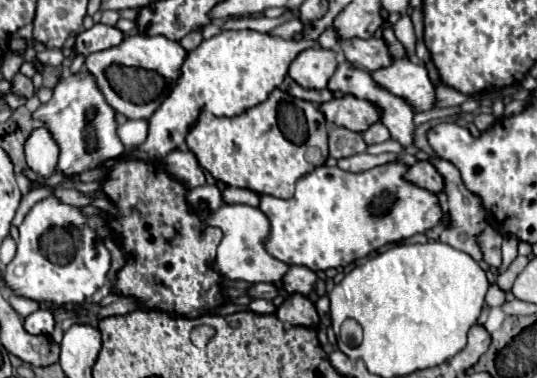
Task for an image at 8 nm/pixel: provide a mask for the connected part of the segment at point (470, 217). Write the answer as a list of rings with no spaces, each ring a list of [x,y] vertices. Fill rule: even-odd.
[[[432,159],[432,163],[436,165],[436,169],[442,173],[444,181],[446,181],[446,195],[448,195],[448,215],[450,215],[450,223],[442,229],[440,233],[440,241],[442,243],[448,243],[464,253],[468,253],[472,259],[476,261],[482,261],[482,251],[480,251],[480,243],[478,243],[478,235],[488,227],[488,221],[484,217],[486,209],[482,205],[482,199],[478,195],[474,195],[472,191],[466,189],[462,177],[460,177],[460,171],[450,163],[450,161],[442,161],[442,159]],[[460,233],[466,233],[468,239],[462,243],[458,241],[458,235]]]

